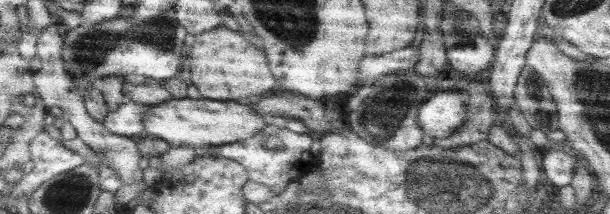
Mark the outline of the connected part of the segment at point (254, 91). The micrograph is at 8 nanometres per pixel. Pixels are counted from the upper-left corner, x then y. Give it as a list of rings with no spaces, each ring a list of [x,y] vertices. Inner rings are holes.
[[[223,25],[200,33],[189,40],[191,83],[199,89],[201,97],[211,97],[211,101],[227,101],[227,99],[235,101],[241,97],[261,95],[277,84],[273,74],[267,69],[267,57],[263,57],[263,49],[255,49],[255,45],[251,45],[251,41],[245,41],[245,39],[241,31],[233,31]],[[239,89],[245,89],[245,91],[239,91]]]

